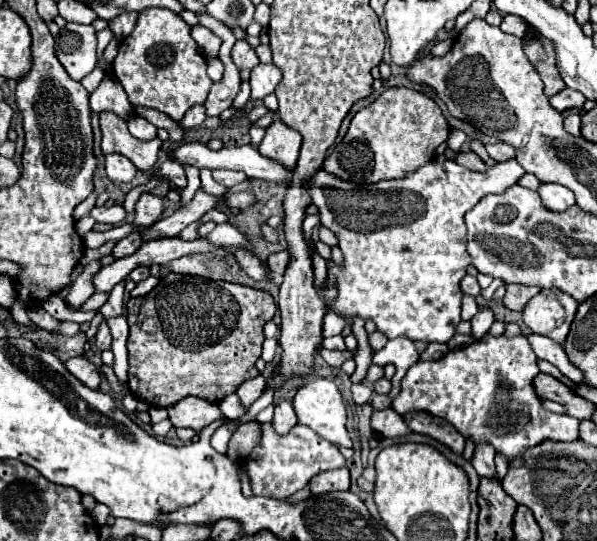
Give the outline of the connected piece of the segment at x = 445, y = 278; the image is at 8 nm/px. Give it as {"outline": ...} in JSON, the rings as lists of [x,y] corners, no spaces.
{"outline":[[[431,161],[415,173],[405,175],[405,179],[379,181],[375,189],[367,193],[359,191],[357,185],[333,179],[323,169],[317,171],[311,181],[305,185],[313,203],[319,207],[321,225],[331,229],[339,239],[339,249],[343,251],[345,265],[329,265],[329,277],[325,289],[335,283],[339,295],[333,303],[333,309],[339,311],[345,319],[355,315],[363,319],[373,319],[377,329],[383,331],[389,339],[405,335],[411,341],[425,343],[447,343],[455,335],[455,327],[461,321],[461,299],[459,289],[461,279],[467,275],[471,257],[465,249],[467,243],[467,225],[465,213],[489,193],[501,193],[507,187],[515,185],[525,175],[525,169],[515,161],[503,161],[495,167],[489,167],[485,173],[473,173],[455,161]]]}

